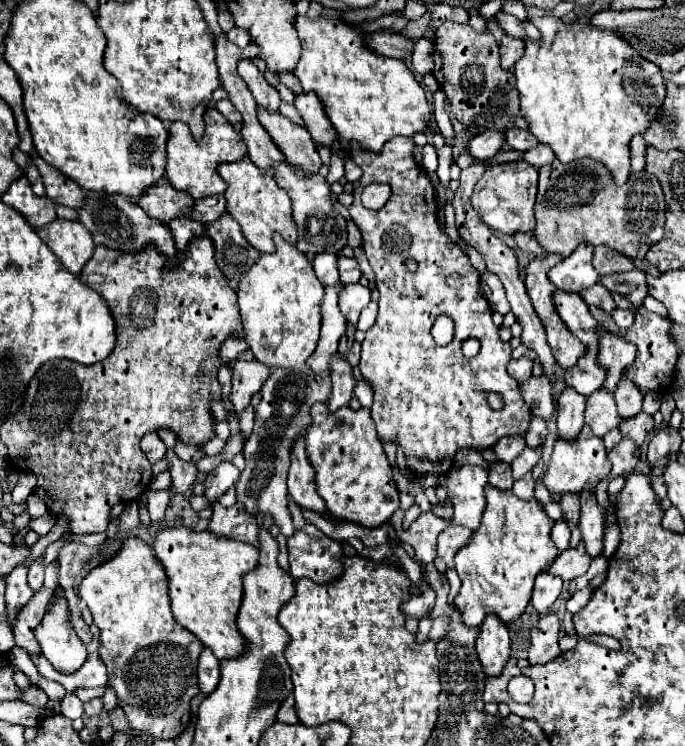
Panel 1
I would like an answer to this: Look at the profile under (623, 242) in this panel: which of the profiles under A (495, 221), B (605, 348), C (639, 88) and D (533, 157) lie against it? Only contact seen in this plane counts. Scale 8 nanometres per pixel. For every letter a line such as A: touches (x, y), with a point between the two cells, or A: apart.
A: touches (535, 201)
B: apart
C: touches (596, 162)
D: touches (547, 164)

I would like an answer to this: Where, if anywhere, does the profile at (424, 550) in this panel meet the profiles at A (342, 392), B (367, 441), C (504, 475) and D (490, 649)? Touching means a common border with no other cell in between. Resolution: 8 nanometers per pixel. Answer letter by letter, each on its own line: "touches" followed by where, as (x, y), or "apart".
A: apart
B: touches (392, 514)
C: apart
D: apart

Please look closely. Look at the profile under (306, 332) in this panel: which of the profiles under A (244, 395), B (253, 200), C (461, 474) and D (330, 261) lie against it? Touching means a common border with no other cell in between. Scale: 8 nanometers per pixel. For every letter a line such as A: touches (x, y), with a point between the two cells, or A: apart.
A: touches (263, 363)
B: touches (274, 243)
C: apart
D: touches (316, 275)

